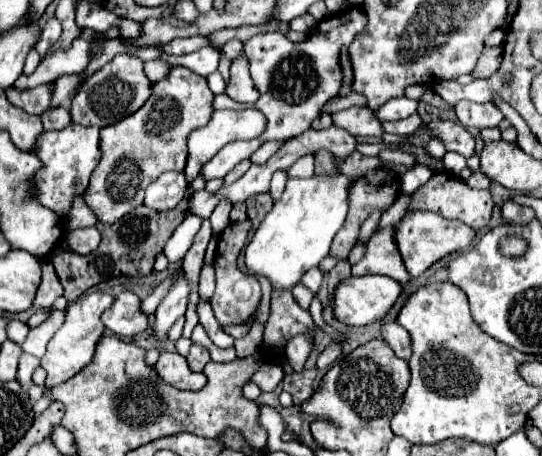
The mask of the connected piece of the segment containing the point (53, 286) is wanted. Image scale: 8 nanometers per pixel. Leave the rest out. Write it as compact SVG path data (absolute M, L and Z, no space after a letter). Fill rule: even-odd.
M44 260L42 262L42 284L36 292L36 300L34 300L34 306L36 308L50 308L54 304L54 300L58 296L64 294L64 288L60 286L60 280L56 278L56 272L54 272L54 266L52 262Z

